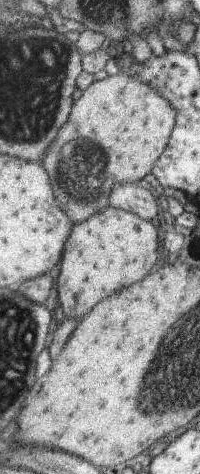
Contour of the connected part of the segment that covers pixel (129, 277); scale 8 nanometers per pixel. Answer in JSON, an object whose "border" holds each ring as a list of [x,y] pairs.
{"border":[[[106,208],[95,220],[75,227],[62,258],[58,276],[59,305],[65,316],[85,318],[99,302],[109,296],[145,280],[157,268],[161,258],[161,236],[155,224],[147,222],[138,214],[118,209]]]}

